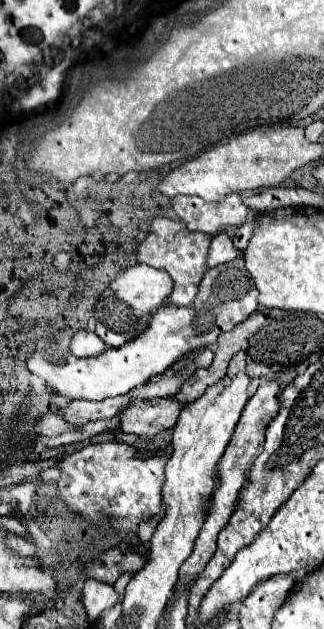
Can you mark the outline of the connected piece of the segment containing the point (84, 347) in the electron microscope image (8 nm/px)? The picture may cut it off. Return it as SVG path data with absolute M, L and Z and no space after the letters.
M80 330L72 336L72 342L70 342L70 352L76 354L76 356L90 356L90 354L100 354L104 352L106 344L94 334L94 332L88 332L88 330Z

